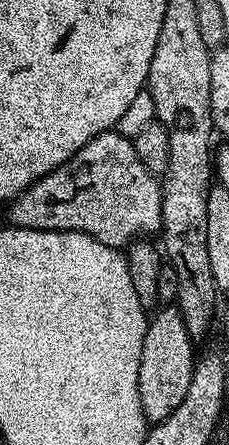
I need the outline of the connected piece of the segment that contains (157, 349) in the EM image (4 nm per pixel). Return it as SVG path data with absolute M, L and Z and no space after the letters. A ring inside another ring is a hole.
M164 307L155 313L156 317L153 315L148 321L146 338L142 342L142 362L138 366L138 394L144 418L149 422L164 420L176 409L178 402L186 398L186 390L190 390L192 381L194 341L179 308Z

